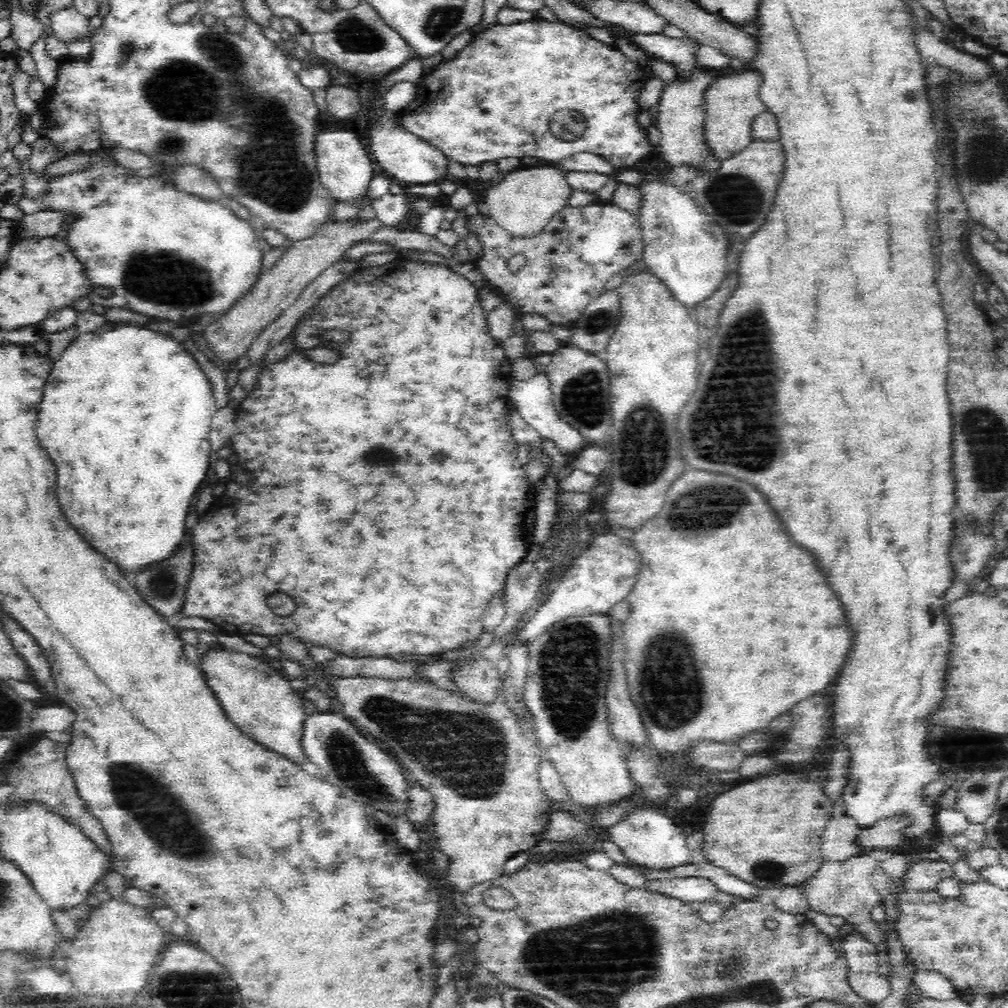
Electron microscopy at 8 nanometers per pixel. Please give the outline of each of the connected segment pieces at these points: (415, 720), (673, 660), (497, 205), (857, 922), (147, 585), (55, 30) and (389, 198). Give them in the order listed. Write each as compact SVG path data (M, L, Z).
M507 658L502 659L499 662L497 677L499 678L499 683L495 690L495 697L489 703L478 701L478 699L471 699L460 692L439 688L435 683L432 683L431 680L420 681L420 679L398 677L382 678L374 676L368 678L336 678L330 682L336 692L335 701L340 702L342 705L342 714L347 718L351 718L352 722L356 722L359 726L359 730L368 730L368 734L372 734L372 738L376 738L376 742L384 742L382 750L386 754L392 756L396 762L400 764L404 772L410 772L410 778L412 778L418 786L421 786L428 794L433 796L432 802L434 803L434 810L432 811L432 828L434 828L439 850L448 856L448 870L446 870L448 882L453 885L455 890L458 890L458 892L462 894L464 894L466 890L470 890L472 886L480 884L480 882L486 882L486 880L492 880L492 878L502 876L502 874L504 874L502 866L504 866L504 861L509 856L521 850L532 849L533 846L536 846L536 844L543 839L544 829L552 813L552 800L546 796L538 774L540 764L542 764L542 760L544 760L547 754L544 752L544 749L542 749L542 744L540 744L540 739L538 739L534 716L528 715L528 713L521 715L514 713L514 711L510 709L508 701L506 701L504 680L506 680L509 669L509 660Z
M684 469L666 491L661 511L655 514L645 526L632 534L631 543L639 554L639 571L632 590L628 593L630 616L621 622L624 645L626 645L626 674L628 690L636 703L647 732L648 745L656 750L659 761L674 762L677 754L698 739L720 742L738 742L744 732L756 732L768 726L772 718L790 710L796 702L822 692L844 666L854 646L854 630L846 618L844 604L838 594L830 588L826 572L816 564L816 554L800 544L796 544L780 516L768 506L764 494L760 494L752 484L738 482L726 474L712 474L706 470Z
M547 163L508 171L502 181L486 193L485 203L490 207L490 216L512 235L531 237L538 234L556 211L568 205L573 191L567 183L565 171Z
M858 854L846 860L826 859L802 888L810 904L810 913L814 916L824 914L828 916L842 916L846 923L854 924L855 930L866 934L869 940L877 945L880 966L878 973L887 978L889 975L889 957L887 944L884 943L884 933L871 918L871 910L880 906L881 898L886 896L886 890L892 886L890 878L882 874L879 862L866 854Z
M189 539L183 540L170 556L165 559L144 565L130 577L142 598L154 607L163 617L176 616L182 613L186 600L186 589L193 569L193 546Z
M73 5L68 8L60 8L54 10L50 14L50 33L58 40L64 43L74 43L87 38L92 40L96 28L92 28L92 24L88 22L88 17L80 14L80 11Z
M386 194L376 198L371 204L376 212L376 220L382 227L406 226L410 216L410 204L404 195Z

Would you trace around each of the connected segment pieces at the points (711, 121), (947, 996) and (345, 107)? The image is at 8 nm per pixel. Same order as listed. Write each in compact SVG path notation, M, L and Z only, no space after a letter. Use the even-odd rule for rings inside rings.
M748 69L734 75L716 78L714 84L706 90L703 144L709 150L711 158L720 161L732 158L732 155L738 154L753 141L752 119L760 114L760 111L766 110L757 93L760 83L760 73Z
M916 968L912 982L919 994L933 1000L955 1000L960 997L948 976L938 970Z
M330 84L324 87L325 102L332 116L338 120L351 122L360 110L358 93L345 85Z

